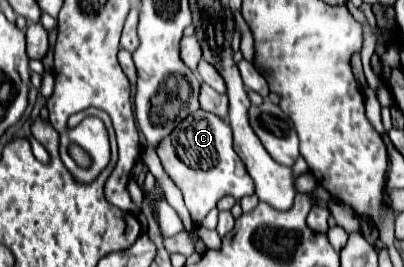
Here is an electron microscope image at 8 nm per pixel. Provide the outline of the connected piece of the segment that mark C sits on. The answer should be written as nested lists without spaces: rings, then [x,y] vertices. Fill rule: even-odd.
[[[202,109],[190,113],[156,151],[164,171],[180,187],[194,223],[200,223],[224,195],[232,195],[238,201],[246,195],[254,195],[254,181],[250,179],[242,159],[232,149],[230,125],[214,113]]]

